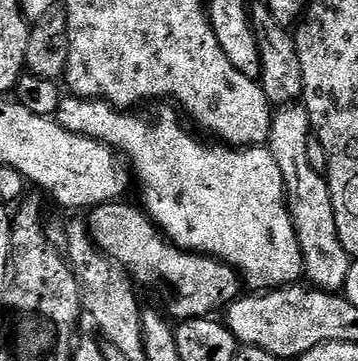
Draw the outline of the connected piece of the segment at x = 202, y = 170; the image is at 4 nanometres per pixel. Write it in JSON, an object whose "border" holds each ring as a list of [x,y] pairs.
{"border":[[[69,94],[59,102],[55,119],[59,126],[71,130],[71,134],[89,136],[100,144],[107,144],[128,161],[136,187],[137,184],[141,187],[140,203],[166,240],[184,251],[212,256],[214,260],[231,265],[241,273],[246,289],[272,290],[296,285],[303,276],[303,254],[289,217],[283,174],[279,174],[279,166],[275,166],[275,158],[268,147],[234,148],[220,142],[204,144],[177,121],[178,113],[172,107],[165,107],[169,106],[161,106],[157,117],[148,120],[145,116],[133,116],[137,114],[132,111],[114,108],[106,100],[85,100]]]}

